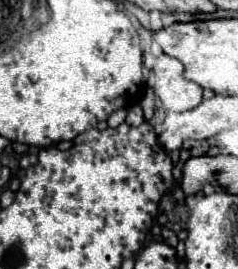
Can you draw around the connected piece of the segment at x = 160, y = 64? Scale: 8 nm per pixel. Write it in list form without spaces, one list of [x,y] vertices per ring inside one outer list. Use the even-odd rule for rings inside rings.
[[[168,55],[158,57],[154,65],[156,73],[156,95],[162,99],[164,107],[176,113],[194,109],[202,101],[202,87],[184,77],[184,65]]]

